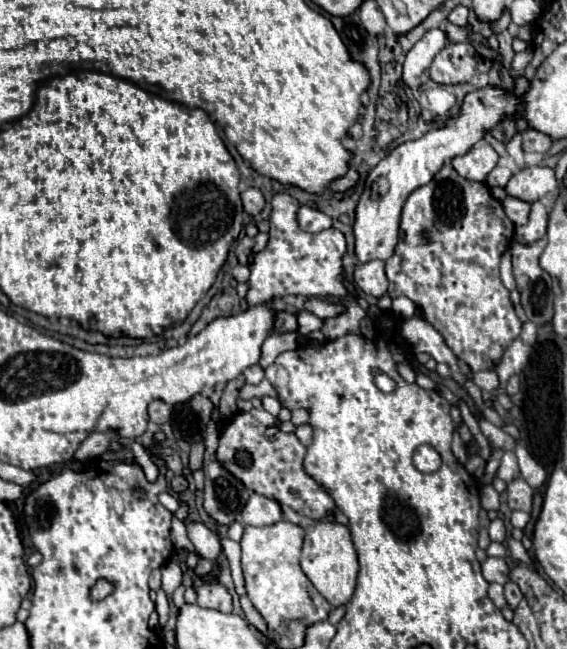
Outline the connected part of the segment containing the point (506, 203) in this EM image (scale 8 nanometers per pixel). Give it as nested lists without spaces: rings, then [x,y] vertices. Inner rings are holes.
[[[506,196],[506,198],[502,200],[502,206],[504,206],[506,216],[508,216],[516,226],[520,226],[520,218],[524,218],[524,213],[528,214],[530,211],[529,203],[518,200],[518,198],[514,198],[514,196]]]

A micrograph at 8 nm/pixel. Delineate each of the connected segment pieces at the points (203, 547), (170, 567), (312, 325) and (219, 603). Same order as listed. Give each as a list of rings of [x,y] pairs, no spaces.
[[[188,522],[186,530],[188,530],[188,538],[192,540],[198,556],[210,558],[210,560],[216,560],[220,556],[220,552],[222,552],[220,540],[206,524],[202,524],[202,522]]]
[[[166,562],[160,570],[162,570],[162,590],[166,592],[168,598],[172,598],[172,592],[182,582],[182,570],[176,562]]]
[[[300,312],[300,314],[298,314],[298,324],[300,324],[300,332],[302,332],[304,336],[308,336],[310,332],[320,330],[322,324],[324,324],[324,320],[318,318],[318,316],[314,316],[314,314],[310,314],[310,312]]]
[[[206,584],[196,586],[198,600],[196,604],[202,608],[214,608],[220,612],[232,612],[232,596],[224,588],[224,584]]]

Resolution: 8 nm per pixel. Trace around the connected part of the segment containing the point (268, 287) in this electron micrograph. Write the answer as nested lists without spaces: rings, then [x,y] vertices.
[[[276,194],[272,198],[272,214],[270,214],[270,242],[268,246],[256,254],[254,264],[250,266],[250,288],[246,294],[246,302],[250,306],[270,302],[272,298],[282,298],[288,294],[302,294],[306,298],[324,298],[338,296],[344,298],[348,292],[342,284],[342,254],[346,252],[344,234],[336,228],[328,228],[318,234],[310,234],[300,230],[296,214],[298,200],[288,194]]]

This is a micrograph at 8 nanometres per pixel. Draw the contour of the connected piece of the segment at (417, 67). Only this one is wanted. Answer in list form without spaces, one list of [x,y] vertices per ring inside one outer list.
[[[436,28],[424,34],[422,40],[414,44],[414,48],[406,54],[404,60],[404,70],[402,70],[402,80],[408,88],[420,88],[422,84],[428,82],[428,68],[438,50],[446,46],[446,34]]]

